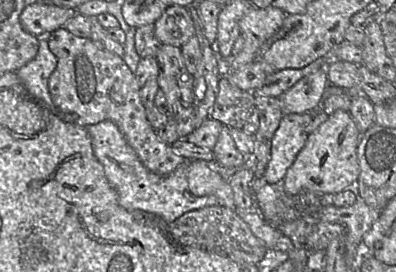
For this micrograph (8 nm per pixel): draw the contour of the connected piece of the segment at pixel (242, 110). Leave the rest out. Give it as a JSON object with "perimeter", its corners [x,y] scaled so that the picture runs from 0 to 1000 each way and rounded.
{"perimeter":[[[563,272],[530,434],[583,474],[596,471],[641,496],[654,471],[644,349],[644,338],[606,327]]]}

